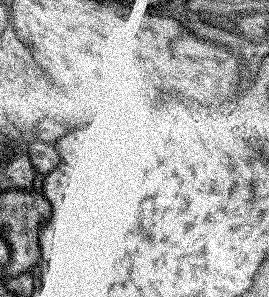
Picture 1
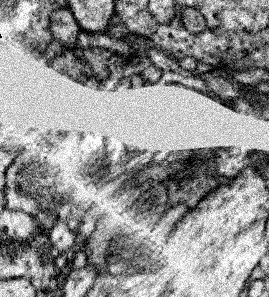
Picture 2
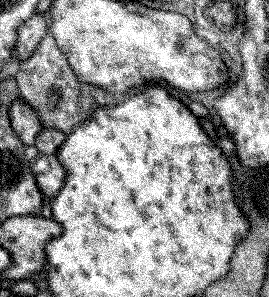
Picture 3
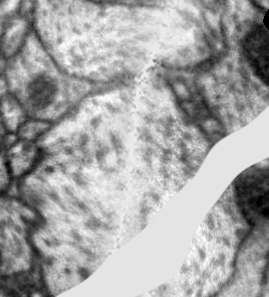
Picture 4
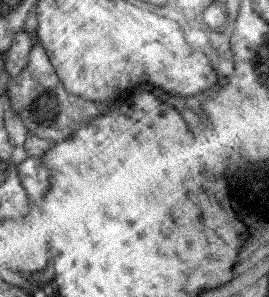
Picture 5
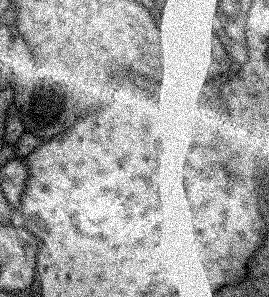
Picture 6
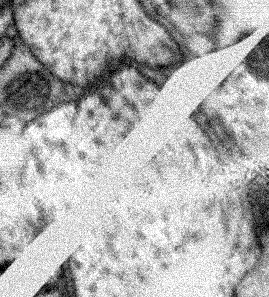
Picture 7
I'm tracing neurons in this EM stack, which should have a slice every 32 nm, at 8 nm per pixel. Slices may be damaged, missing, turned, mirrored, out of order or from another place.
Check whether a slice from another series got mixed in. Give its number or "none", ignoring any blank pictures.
2

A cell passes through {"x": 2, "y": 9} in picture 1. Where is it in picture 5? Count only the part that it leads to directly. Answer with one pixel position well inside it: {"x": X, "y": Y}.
{"x": 15, "y": 62}

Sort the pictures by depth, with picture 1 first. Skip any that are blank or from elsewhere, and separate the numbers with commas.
1, 3, 4, 5, 6, 7

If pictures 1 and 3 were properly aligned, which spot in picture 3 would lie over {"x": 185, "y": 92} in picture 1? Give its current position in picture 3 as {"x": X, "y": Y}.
{"x": 173, "y": 83}

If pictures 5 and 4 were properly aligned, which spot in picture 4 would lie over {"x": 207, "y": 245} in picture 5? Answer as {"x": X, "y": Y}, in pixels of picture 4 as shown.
{"x": 213, "y": 249}

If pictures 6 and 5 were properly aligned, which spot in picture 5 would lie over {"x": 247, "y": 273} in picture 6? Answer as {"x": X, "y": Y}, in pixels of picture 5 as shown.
{"x": 228, "y": 275}

